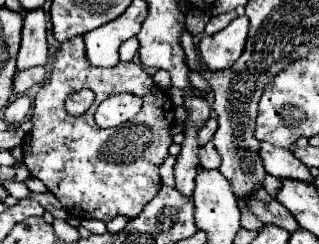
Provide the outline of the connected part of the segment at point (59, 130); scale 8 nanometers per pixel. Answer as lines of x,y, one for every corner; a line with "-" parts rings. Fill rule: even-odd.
76,35
60,45
50,77
34,97
30,119
34,127
24,137
24,165
30,175
38,177
72,215
82,219
100,219
104,223
118,215
134,219
160,191
162,181
158,167
164,163
168,147
174,143
170,133
174,127
174,105
168,93
158,89
140,65
118,63
112,69
92,67
84,53
84,37
-
82,87
92,89
96,99
82,117
70,117
64,111
64,99
-
124,91
132,91
144,99
140,113
120,127
96,127
96,107
106,97

